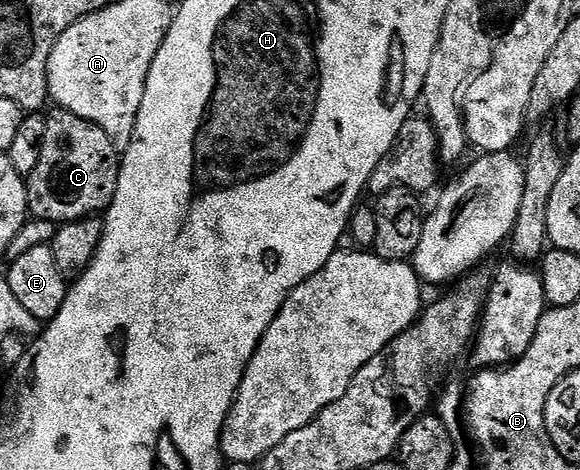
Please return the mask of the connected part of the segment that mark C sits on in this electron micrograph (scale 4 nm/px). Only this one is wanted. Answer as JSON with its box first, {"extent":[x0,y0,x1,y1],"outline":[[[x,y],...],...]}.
{"extent":[26,108,121,223],"outline":[[[57,108],[55,112],[47,114],[42,159],[26,177],[28,212],[32,217],[57,223],[103,214],[118,187],[121,154],[102,127],[66,109]]]}

